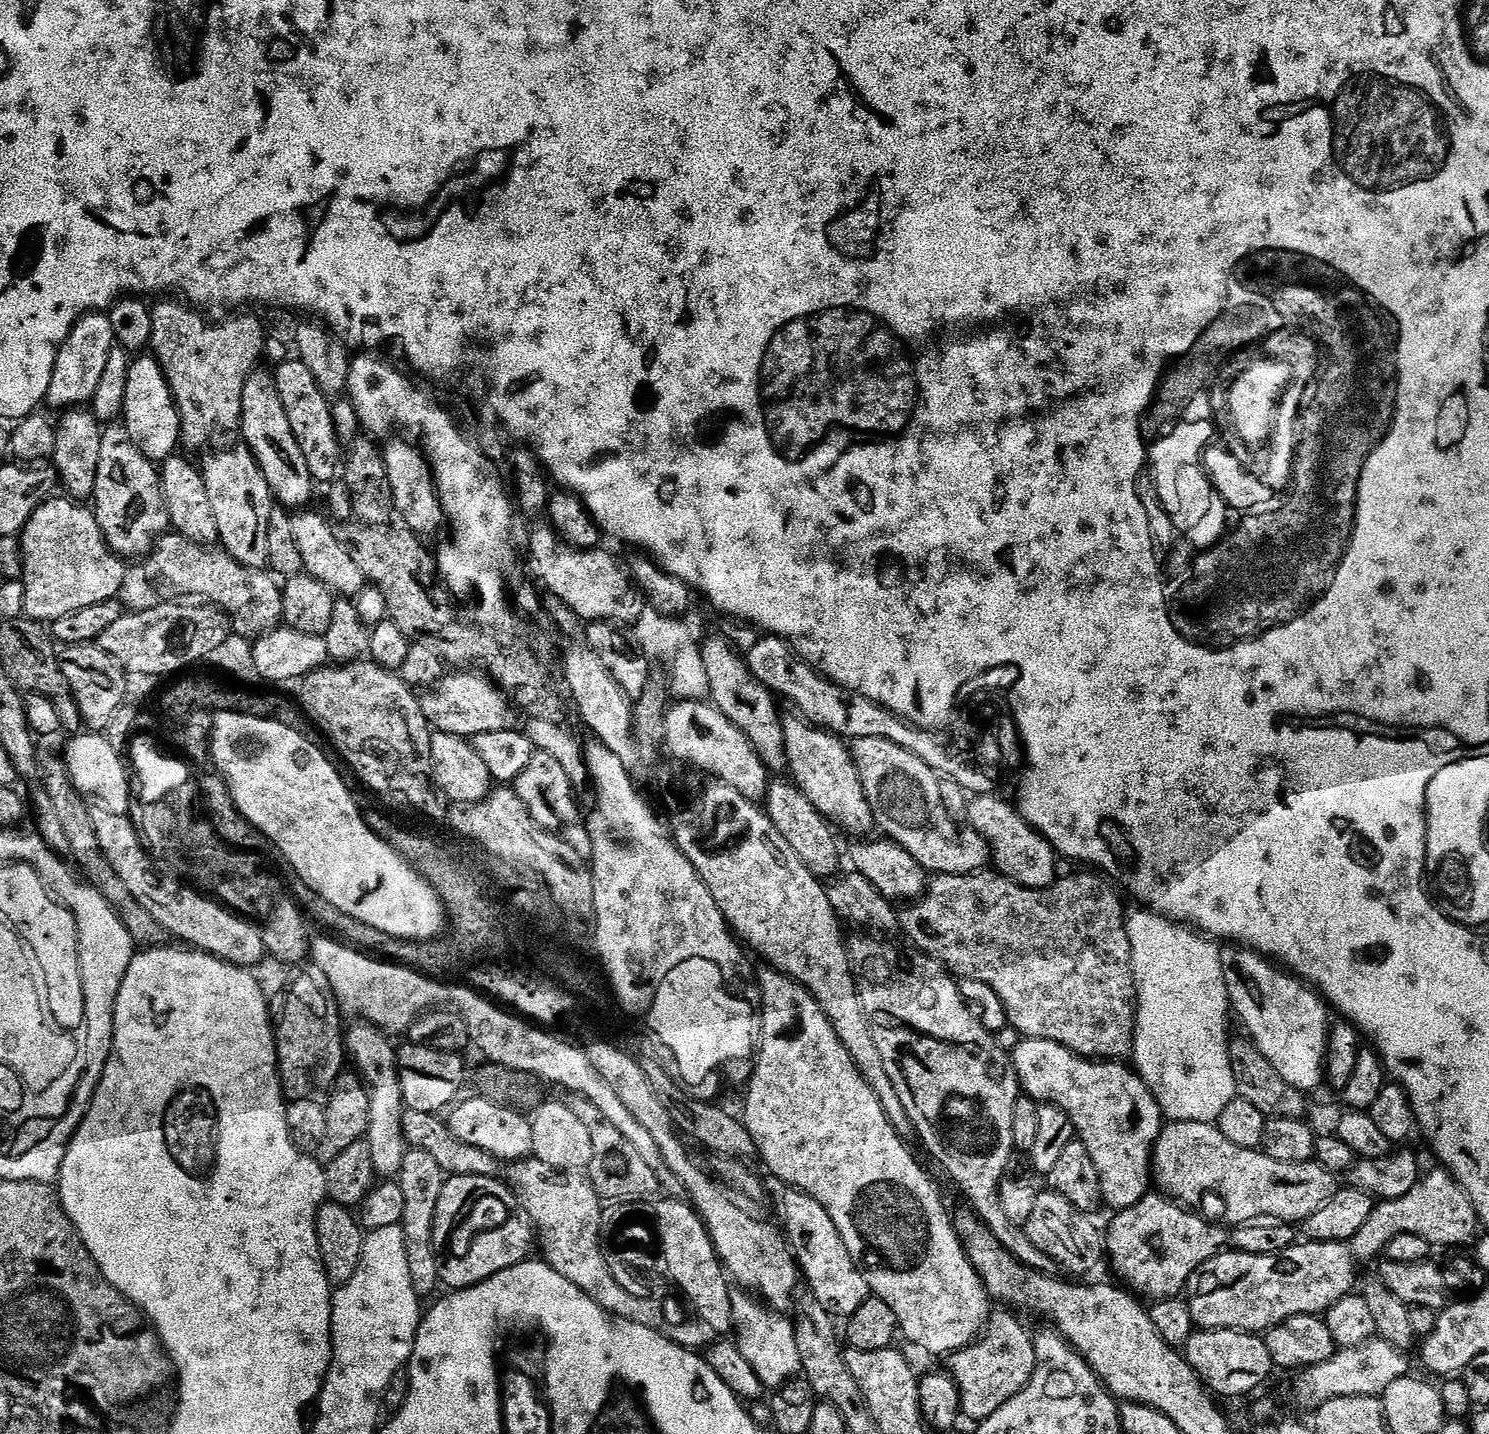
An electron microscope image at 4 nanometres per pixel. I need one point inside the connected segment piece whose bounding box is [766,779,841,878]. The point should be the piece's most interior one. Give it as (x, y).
(794, 816)

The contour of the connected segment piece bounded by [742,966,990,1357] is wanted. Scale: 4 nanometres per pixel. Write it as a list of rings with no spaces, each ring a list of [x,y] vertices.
[[[764,966],[760,972],[760,996],[758,995],[758,1007],[760,1009],[760,1039],[758,1041],[758,1051],[754,1056],[753,1080],[748,1084],[748,1097],[744,1100],[744,1116],[742,1123],[748,1128],[755,1144],[755,1151],[758,1156],[764,1159],[764,1164],[781,1180],[793,1189],[805,1192],[807,1196],[813,1196],[817,1202],[834,1218],[838,1230],[847,1233],[848,1228],[853,1228],[862,1239],[868,1243],[868,1248],[872,1251],[872,1256],[876,1259],[876,1268],[884,1272],[884,1276],[867,1277],[868,1287],[879,1299],[888,1301],[890,1310],[896,1316],[896,1322],[902,1336],[905,1336],[912,1344],[917,1344],[924,1352],[929,1352],[932,1356],[944,1356],[955,1354],[962,1351],[972,1344],[984,1332],[989,1320],[990,1297],[984,1284],[980,1280],[980,1275],[974,1270],[974,1266],[968,1261],[968,1255],[964,1252],[964,1246],[956,1235],[956,1225],[953,1217],[948,1217],[948,1212],[944,1209],[944,1204],[940,1201],[940,1196],[936,1193],[934,1185],[928,1181],[926,1173],[920,1169],[918,1161],[912,1157],[912,1152],[907,1148],[905,1141],[894,1130],[894,1126],[886,1118],[886,1114],[880,1105],[880,1099],[876,1097],[876,1092],[864,1080],[864,1075],[856,1069],[855,1062],[850,1058],[850,1054],[842,1046],[834,1026],[826,1018],[826,1014],[821,1010],[820,1003],[811,996],[806,988],[791,980],[789,976],[782,972],[777,972],[771,966]]]

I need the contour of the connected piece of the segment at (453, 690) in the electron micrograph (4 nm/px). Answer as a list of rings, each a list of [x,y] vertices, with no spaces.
[[[452,672],[439,681],[435,690],[425,693],[419,701],[423,716],[439,732],[452,733],[464,739],[475,738],[484,733],[517,732],[523,729],[526,718],[514,704],[485,675],[476,672]]]

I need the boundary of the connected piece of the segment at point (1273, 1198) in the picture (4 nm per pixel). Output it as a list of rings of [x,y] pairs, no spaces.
[[[1168,1122],[1163,1125],[1154,1149],[1154,1184],[1165,1197],[1184,1206],[1194,1206],[1203,1196],[1217,1192],[1232,1226],[1247,1226],[1275,1222],[1285,1226],[1300,1226],[1318,1214],[1316,1208],[1316,1162],[1284,1163],[1275,1161],[1263,1151],[1239,1148],[1222,1134],[1215,1123]]]

